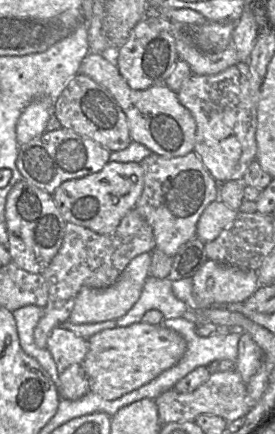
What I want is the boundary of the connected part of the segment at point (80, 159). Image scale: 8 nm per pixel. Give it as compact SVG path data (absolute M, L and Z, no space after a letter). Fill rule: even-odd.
M61 127L54 131L44 131L25 144L18 144L16 165L22 180L52 195L67 180L99 172L109 161L110 153L94 140Z

